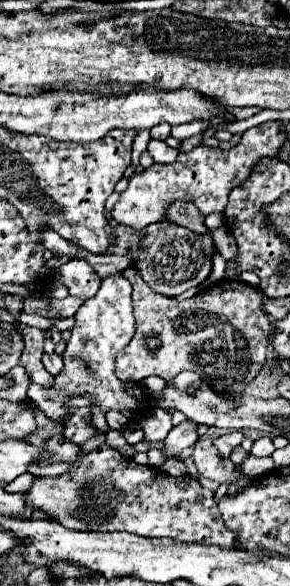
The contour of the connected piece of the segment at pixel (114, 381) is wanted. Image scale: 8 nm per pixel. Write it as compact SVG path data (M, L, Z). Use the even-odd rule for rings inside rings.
M116 274L102 279L100 291L94 297L86 299L78 309L78 313L74 315L76 323L72 327L72 337L64 351L64 369L58 375L54 375L54 385L42 387L42 385L30 383L28 387L28 399L38 409L42 409L46 417L54 421L62 421L66 439L74 445L84 445L94 437L106 435L92 421L94 407L100 407L104 413L110 409L124 413L126 409L132 413L132 419L138 419L150 411L148 403L134 399L124 389L124 381L120 381L114 373L116 353L124 349L124 345L128 345L134 335L134 315L132 315L130 293L132 293L132 285L122 275ZM72 397L92 397L92 405L68 407L66 401Z

